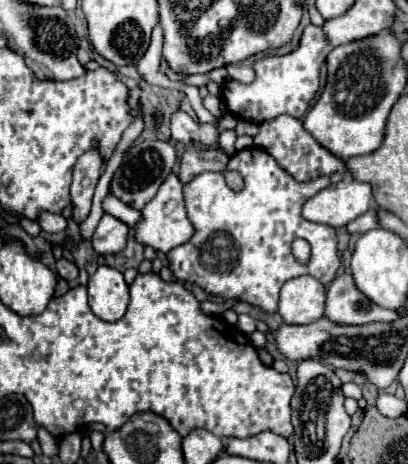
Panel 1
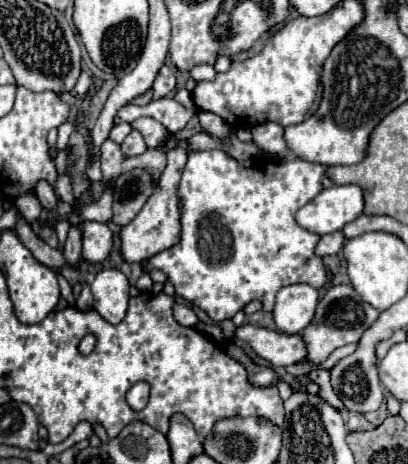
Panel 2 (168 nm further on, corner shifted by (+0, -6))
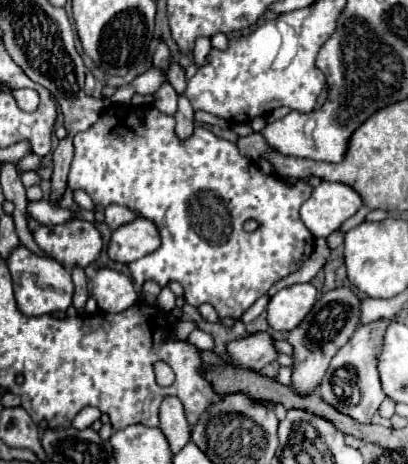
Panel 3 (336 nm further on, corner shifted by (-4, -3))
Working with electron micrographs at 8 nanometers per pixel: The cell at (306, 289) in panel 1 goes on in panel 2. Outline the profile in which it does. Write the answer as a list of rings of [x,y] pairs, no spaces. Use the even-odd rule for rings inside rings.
[[[287,285],[277,293],[275,307],[273,307],[273,319],[279,331],[295,335],[303,331],[311,319],[313,311],[317,307],[317,289],[311,285]]]

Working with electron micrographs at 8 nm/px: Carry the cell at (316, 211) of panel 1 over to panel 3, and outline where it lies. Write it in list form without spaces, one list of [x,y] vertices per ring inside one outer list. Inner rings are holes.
[[[323,180],[301,206],[301,220],[313,236],[327,238],[347,218],[351,218],[361,204],[361,196],[351,186]]]

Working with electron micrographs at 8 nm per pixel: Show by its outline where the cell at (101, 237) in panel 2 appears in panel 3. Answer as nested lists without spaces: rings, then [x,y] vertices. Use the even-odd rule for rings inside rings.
[[[71,220],[59,226],[41,226],[33,232],[37,244],[57,262],[65,266],[81,266],[95,262],[103,248],[103,236],[93,222]]]

